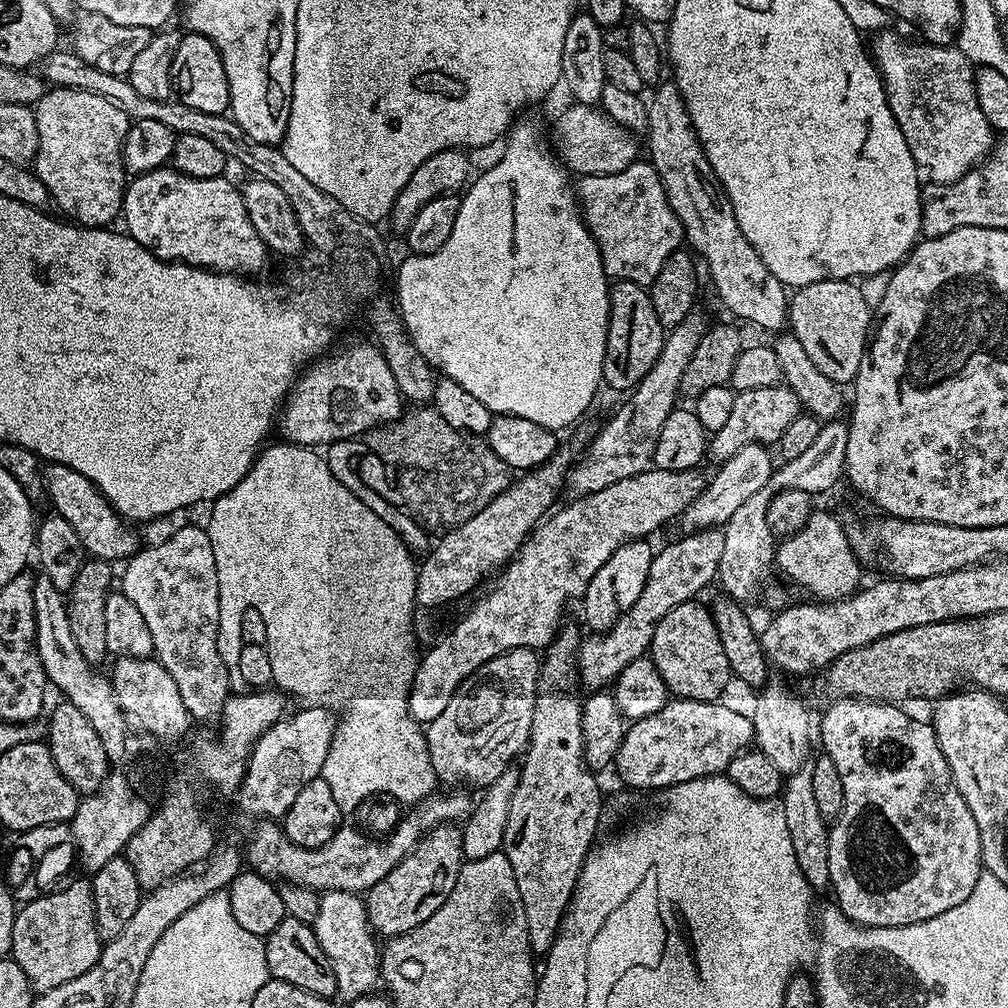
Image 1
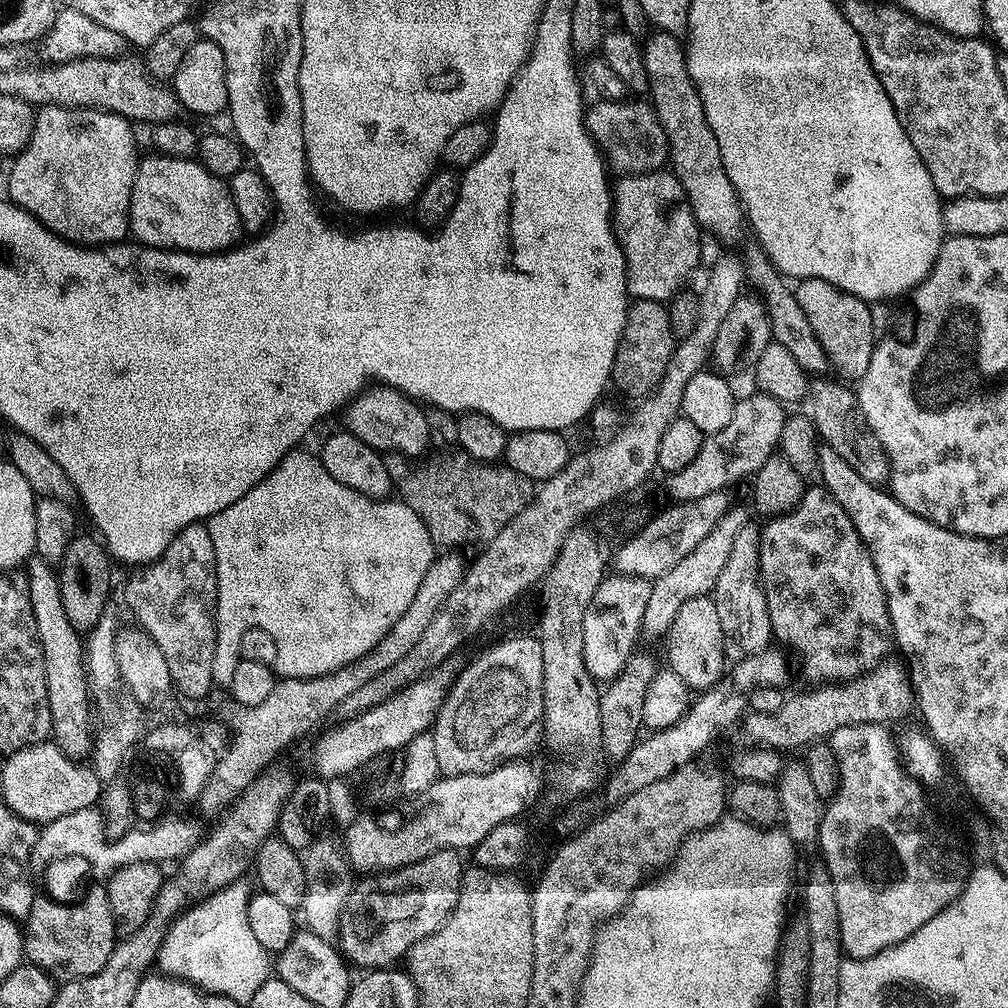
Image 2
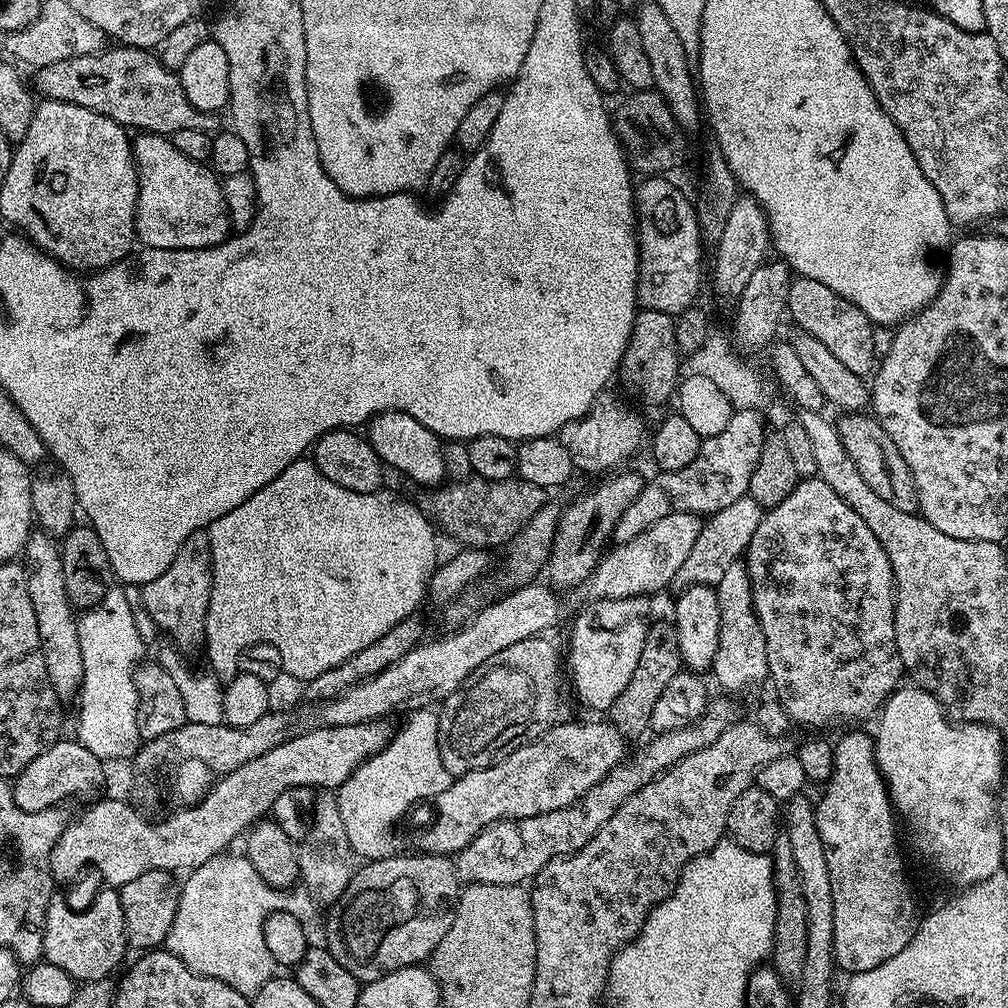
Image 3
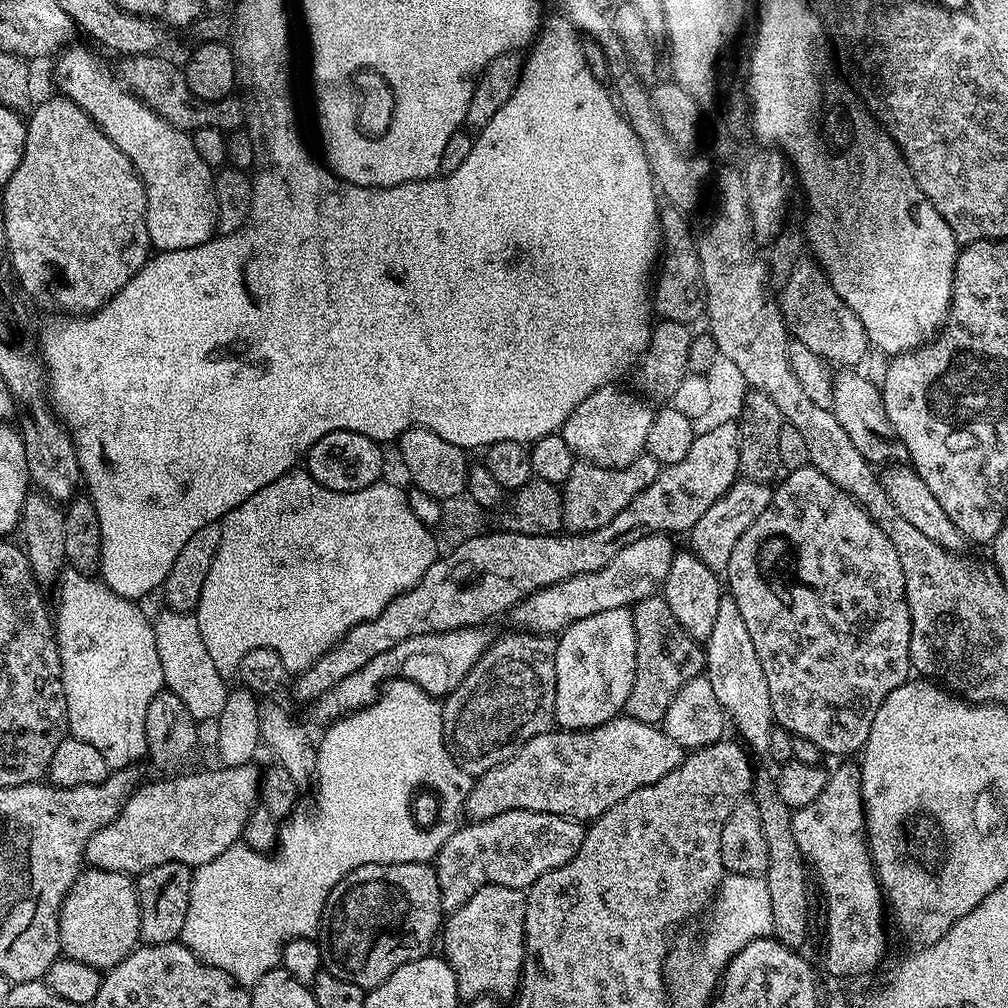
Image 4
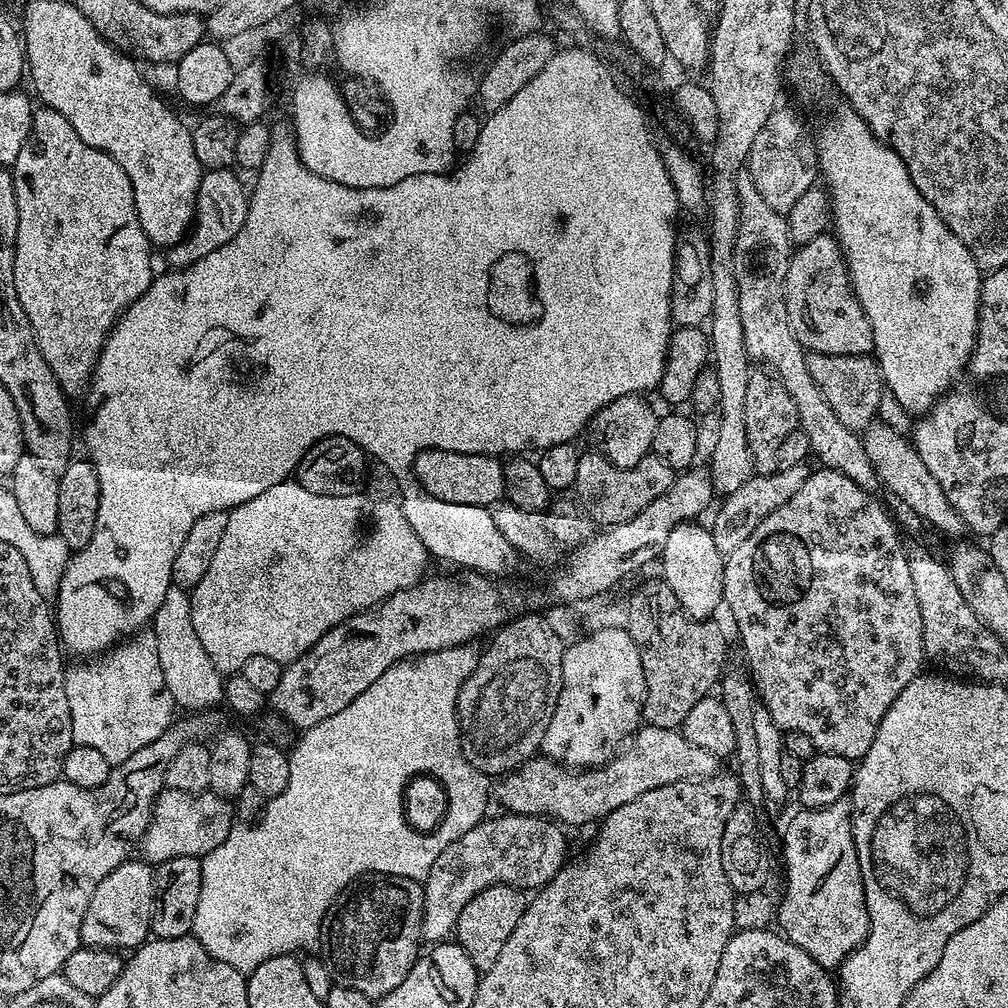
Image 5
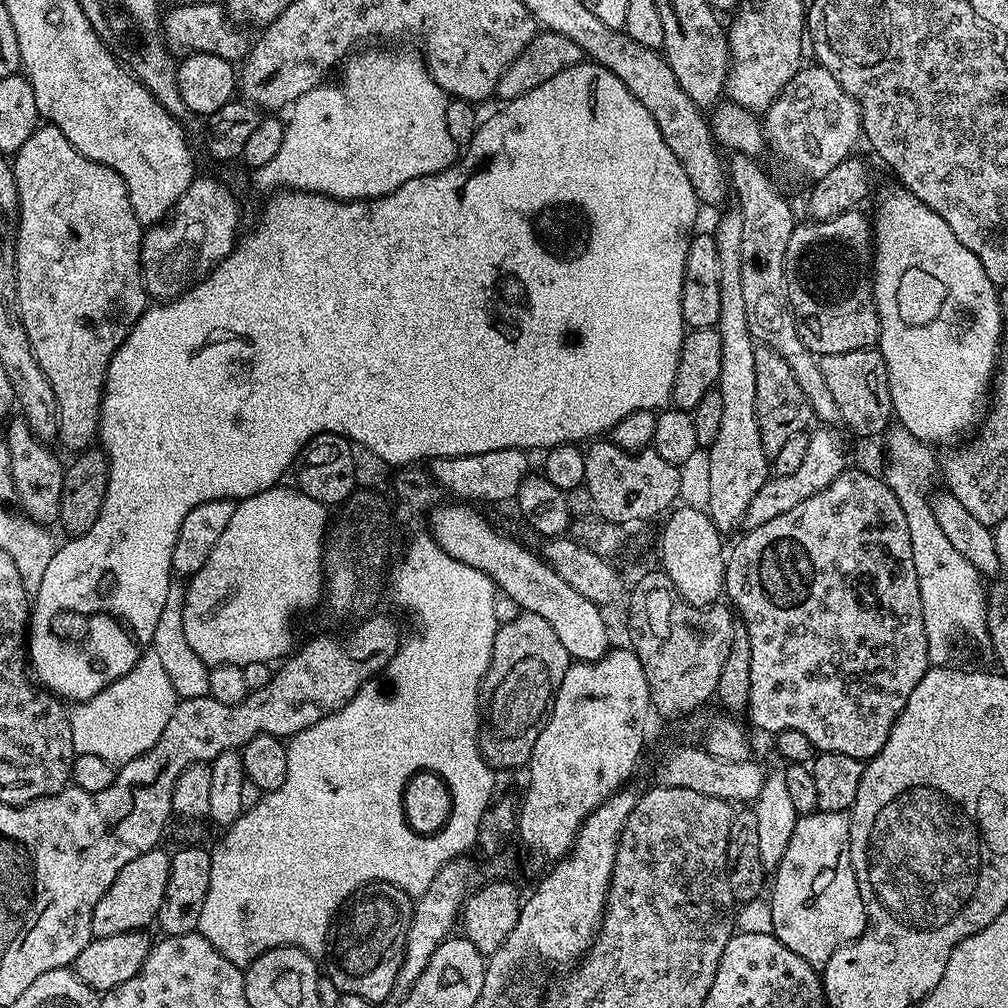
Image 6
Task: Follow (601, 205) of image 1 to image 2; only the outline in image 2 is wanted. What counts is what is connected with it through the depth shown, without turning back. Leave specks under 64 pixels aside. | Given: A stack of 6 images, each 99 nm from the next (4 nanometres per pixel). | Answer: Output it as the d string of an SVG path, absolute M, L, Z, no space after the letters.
M671 170L621 176L610 193L612 233L624 255L629 297L661 302L671 300L681 289L680 282L700 266L702 235L678 178Z

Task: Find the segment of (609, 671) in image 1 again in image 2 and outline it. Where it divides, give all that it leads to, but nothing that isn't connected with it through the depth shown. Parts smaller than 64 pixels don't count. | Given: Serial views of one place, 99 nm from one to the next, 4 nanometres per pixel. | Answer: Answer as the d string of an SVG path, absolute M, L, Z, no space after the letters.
M729 507L724 517L714 526L714 530L682 562L676 566L670 566L662 575L652 580L650 590L650 602L646 602L646 612L642 623L642 636L648 640L656 640L667 637L670 626L674 622L674 614L682 610L682 605L690 602L690 598L698 598L711 593L712 588L718 582L718 574L722 574L722 566L726 566L726 558L730 558L730 550L734 546L734 534L749 521L750 516L744 508Z

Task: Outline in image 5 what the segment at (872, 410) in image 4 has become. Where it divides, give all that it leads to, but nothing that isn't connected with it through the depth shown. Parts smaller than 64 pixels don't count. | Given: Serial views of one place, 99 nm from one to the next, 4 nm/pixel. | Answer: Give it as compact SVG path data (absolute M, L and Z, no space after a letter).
M873 422L870 427L865 428L862 439L866 458L870 458L870 462L874 466L877 481L883 487L885 484L901 500L899 503L903 507L914 510L914 514L918 514L925 525L933 524L938 531L948 536L956 536L952 538L960 538L963 537L960 535L965 535L966 529L962 518L956 513L954 506L950 506L950 502L946 498L942 486L938 486L934 474L930 474L930 470L926 470L926 462L922 462L922 458L916 452L915 443L883 422Z

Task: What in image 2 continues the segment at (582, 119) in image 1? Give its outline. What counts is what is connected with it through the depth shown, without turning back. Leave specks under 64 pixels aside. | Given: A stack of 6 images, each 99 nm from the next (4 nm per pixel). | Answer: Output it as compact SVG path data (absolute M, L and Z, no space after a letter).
M597 99L597 104L589 103L584 114L584 126L588 129L593 143L596 144L605 165L617 177L641 176L665 167L668 160L668 143L658 122L656 111L651 103L628 104L627 99Z

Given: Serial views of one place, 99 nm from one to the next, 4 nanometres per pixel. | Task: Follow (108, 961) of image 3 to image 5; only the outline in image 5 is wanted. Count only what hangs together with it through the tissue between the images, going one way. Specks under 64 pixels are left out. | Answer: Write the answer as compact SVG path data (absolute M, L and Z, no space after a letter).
M129 858L98 882L98 890L94 890L94 898L90 898L90 906L86 906L86 916L82 918L80 939L90 948L135 950L149 939L153 910L153 865L140 858Z

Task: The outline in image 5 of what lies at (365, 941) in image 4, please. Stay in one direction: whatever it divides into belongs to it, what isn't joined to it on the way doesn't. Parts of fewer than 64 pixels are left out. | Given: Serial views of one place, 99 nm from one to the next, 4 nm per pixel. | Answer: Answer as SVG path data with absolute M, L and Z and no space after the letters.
M380 872L353 880L343 892L338 893L330 910L324 915L322 959L333 981L342 988L362 990L362 994L374 1002L390 994L390 990L394 990L394 986L398 986L402 978L410 974L414 962L421 955L423 909L424 889L421 881L405 876L383 876Z

